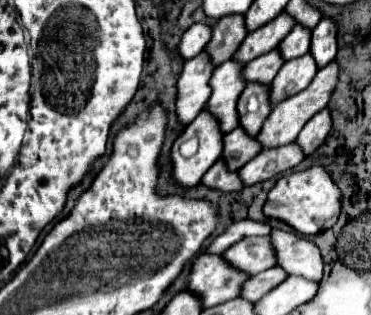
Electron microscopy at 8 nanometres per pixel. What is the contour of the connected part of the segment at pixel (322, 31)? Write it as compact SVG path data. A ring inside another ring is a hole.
M324 16L318 26L312 30L312 46L310 46L310 54L316 58L318 68L326 66L328 62L334 60L336 52L338 52L338 24L334 18Z

